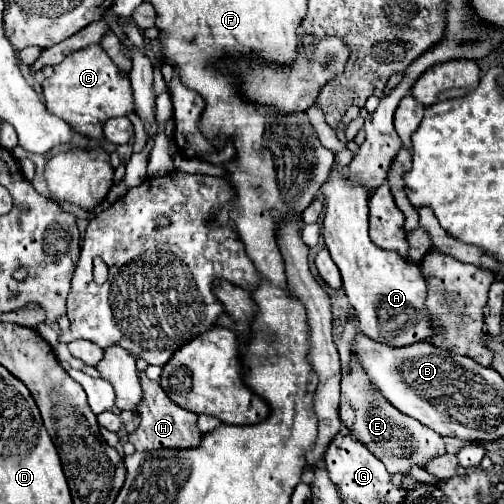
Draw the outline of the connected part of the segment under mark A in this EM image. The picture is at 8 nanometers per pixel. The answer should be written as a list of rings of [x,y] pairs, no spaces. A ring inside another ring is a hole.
[[[332,167],[328,179],[320,185],[324,195],[324,243],[342,273],[344,293],[356,311],[360,331],[374,341],[402,347],[430,337],[432,327],[424,311],[426,279],[418,265],[404,261],[396,251],[384,251],[368,237],[368,189],[354,185]]]

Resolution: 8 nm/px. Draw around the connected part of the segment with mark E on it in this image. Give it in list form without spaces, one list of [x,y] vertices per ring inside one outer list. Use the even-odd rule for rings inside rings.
[[[352,359],[350,369],[350,375],[342,377],[340,419],[358,437],[358,441],[364,443],[368,451],[374,453],[386,465],[388,473],[406,473],[412,465],[422,467],[428,459],[446,453],[442,437],[426,425],[422,425],[420,421],[414,421],[412,417],[398,413],[398,409],[394,409],[370,385],[370,381],[366,381],[366,375],[362,375],[362,369],[358,369],[358,361]]]

